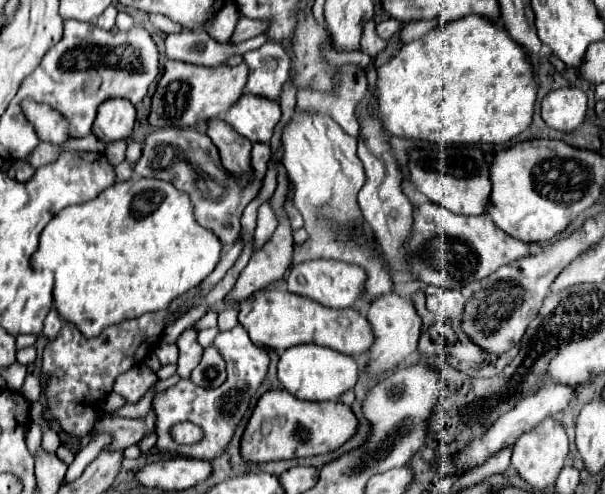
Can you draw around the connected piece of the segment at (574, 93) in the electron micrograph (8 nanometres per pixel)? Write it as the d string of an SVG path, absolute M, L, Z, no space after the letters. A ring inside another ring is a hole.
M559 87L545 95L541 103L543 121L559 131L573 131L585 121L587 95L579 87Z

